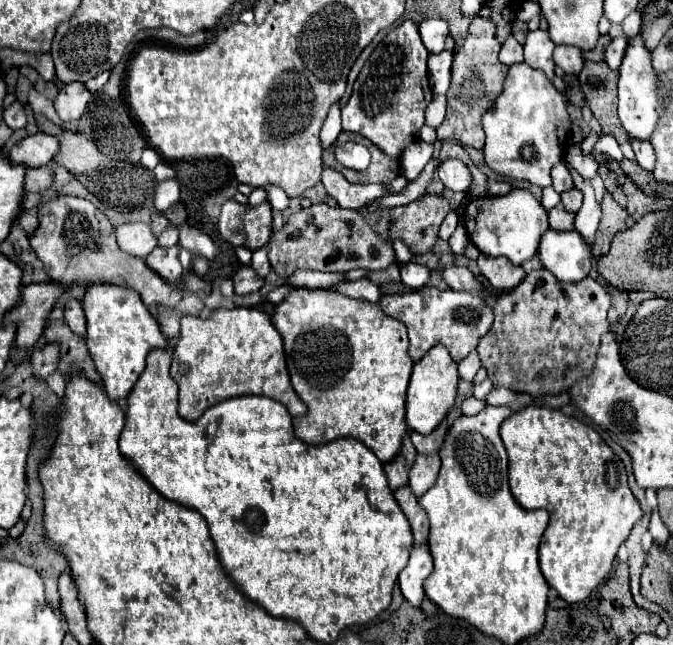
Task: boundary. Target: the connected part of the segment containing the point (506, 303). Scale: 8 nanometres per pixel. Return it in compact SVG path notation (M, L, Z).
M451 265L443 277L455 291L481 295L495 313L489 333L477 345L481 363L495 387L529 395L561 393L593 371L601 337L611 331L607 321L611 295L595 279L587 277L575 285L561 283L547 269L539 269L525 275L513 291L495 295L467 267Z

